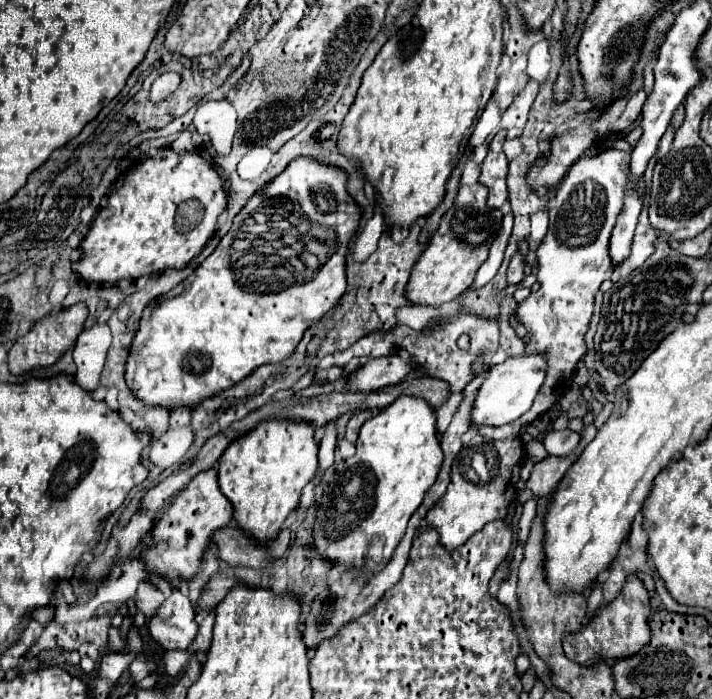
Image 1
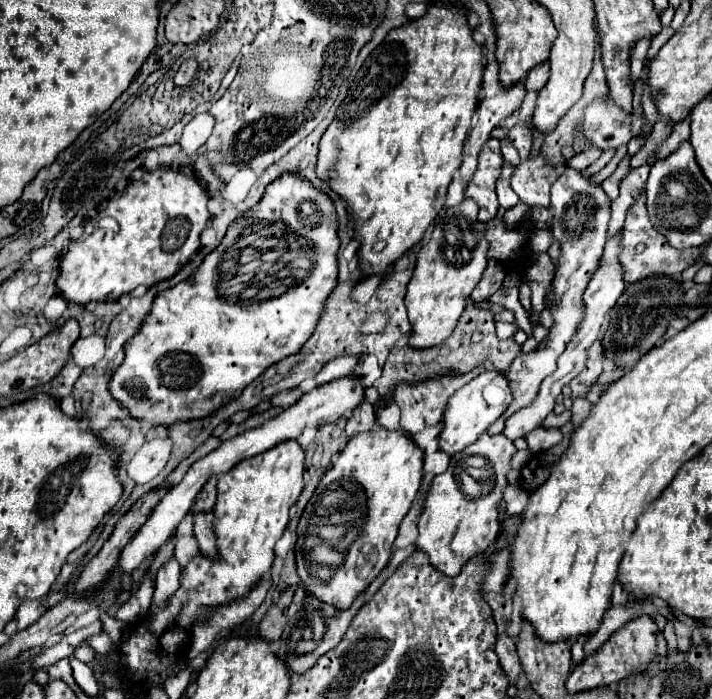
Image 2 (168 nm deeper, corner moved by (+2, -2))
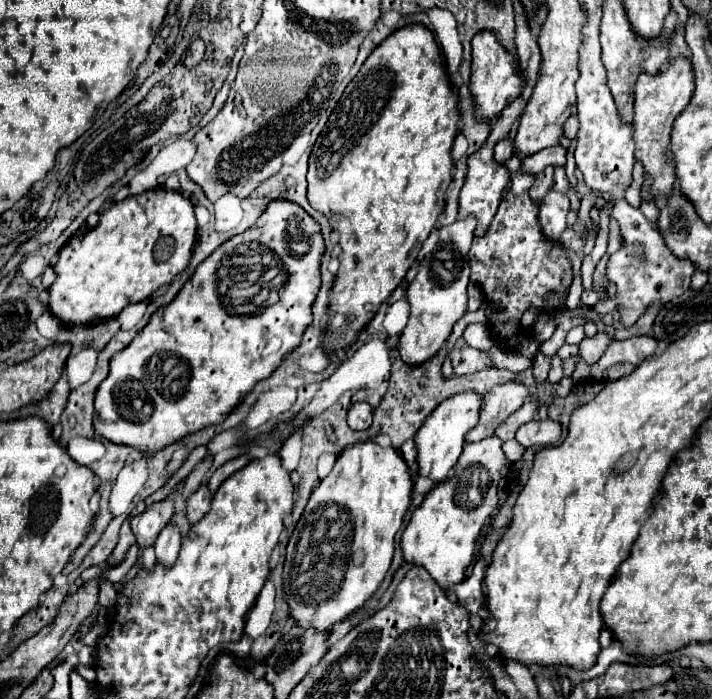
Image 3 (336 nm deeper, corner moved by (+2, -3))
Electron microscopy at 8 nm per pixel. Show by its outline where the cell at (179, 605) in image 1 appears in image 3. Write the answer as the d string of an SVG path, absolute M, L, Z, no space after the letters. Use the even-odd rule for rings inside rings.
M167 524L157 542L155 542L155 554L157 554L157 560L165 566L165 568L171 568L175 562L177 562L177 556L179 556L179 548L181 548L181 536L179 536L179 530L173 526L173 524Z

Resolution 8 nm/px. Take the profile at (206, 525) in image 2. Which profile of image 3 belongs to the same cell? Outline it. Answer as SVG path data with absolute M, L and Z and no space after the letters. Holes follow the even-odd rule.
M199 486L199 490L189 498L187 502L187 520L191 526L195 526L211 506L211 492L207 486Z

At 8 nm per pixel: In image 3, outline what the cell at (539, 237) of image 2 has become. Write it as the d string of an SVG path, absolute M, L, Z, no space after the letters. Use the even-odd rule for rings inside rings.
M551 190L541 206L539 206L539 222L541 228L545 232L545 238L551 242L559 242L563 230L569 226L567 218L569 218L569 198L563 194L557 194L555 190Z

